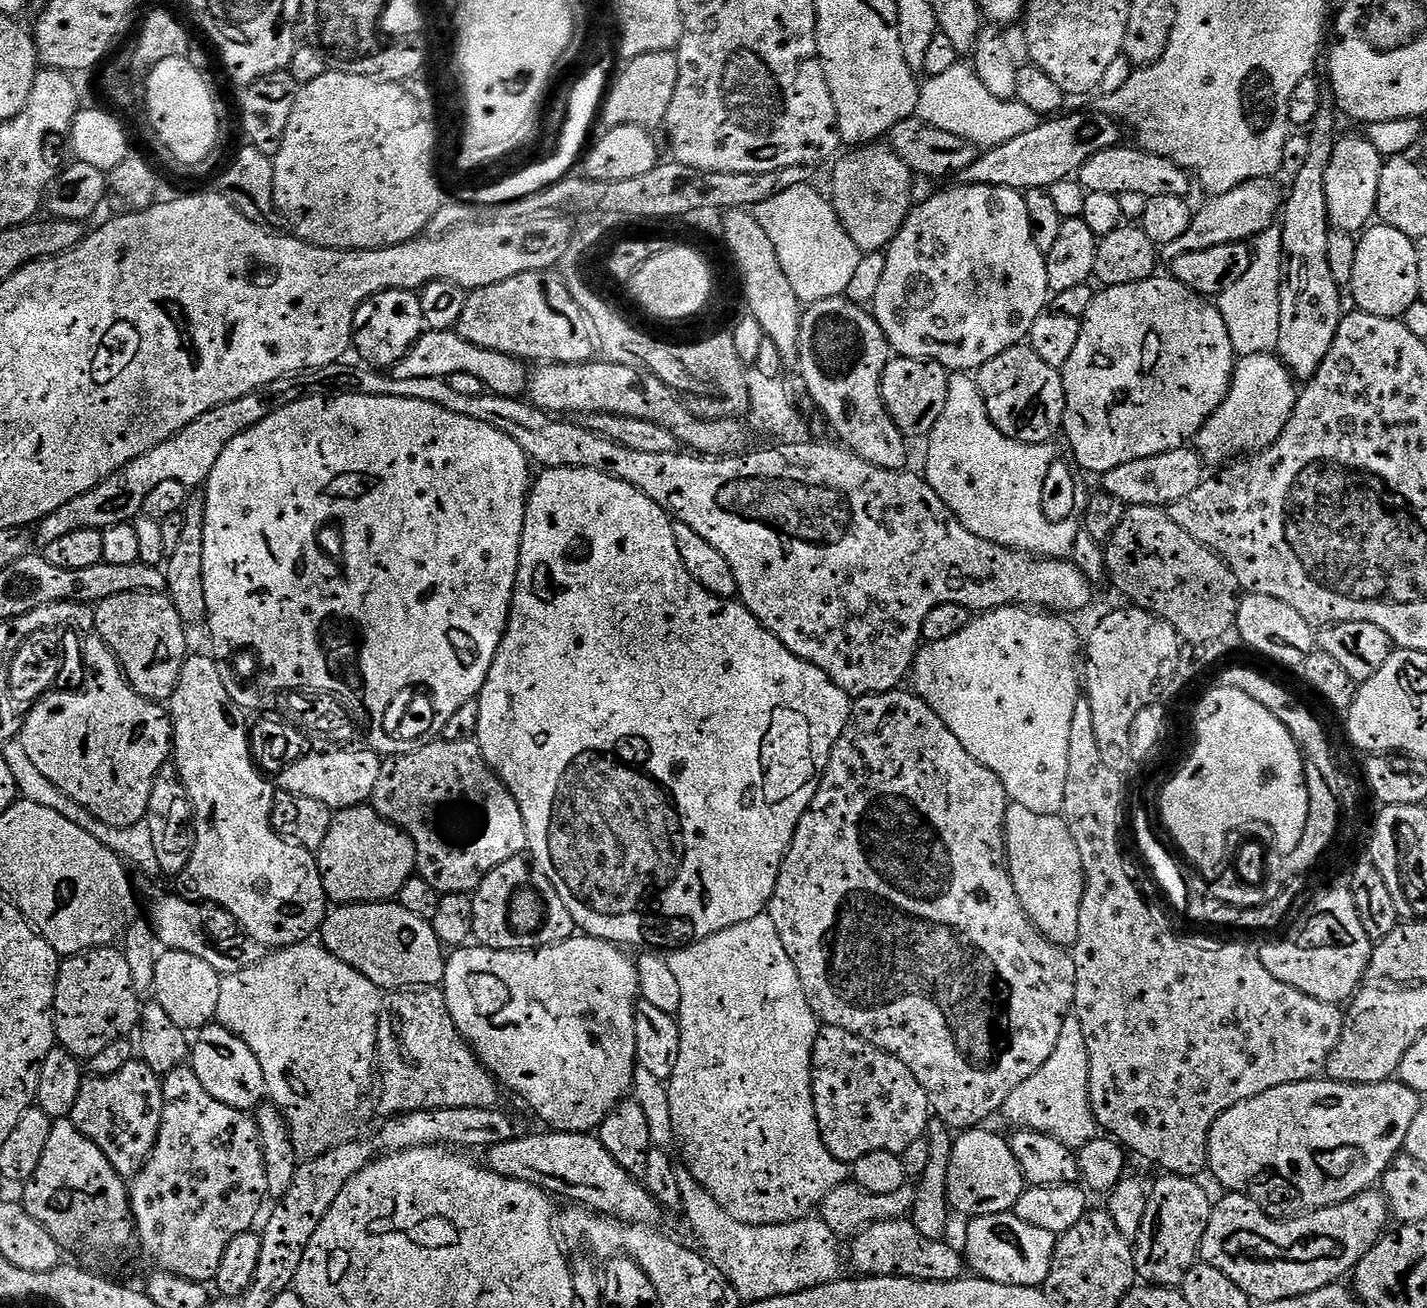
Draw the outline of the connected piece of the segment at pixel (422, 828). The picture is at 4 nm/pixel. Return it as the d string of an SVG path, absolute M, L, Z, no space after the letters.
M444 739L421 744L401 756L387 757L381 763L370 804L382 819L389 820L412 839L416 847L416 872L436 894L472 894L490 870L527 849L526 822L522 822L518 802L514 802L510 790L486 763L475 739Z

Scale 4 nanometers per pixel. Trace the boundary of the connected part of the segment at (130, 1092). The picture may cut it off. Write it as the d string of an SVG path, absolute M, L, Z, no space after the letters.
M134 1058L130 1062L126 1062L126 1066L122 1066L122 1070L118 1070L118 1074L89 1075L78 1090L78 1102L74 1102L74 1110L70 1119L81 1134L90 1138L90 1142L94 1142L94 1146L98 1146L98 1150L102 1150L102 1154L106 1154L110 1158L117 1158L116 1156L146 1158L156 1145L163 1109L164 1086L161 1073L145 1064L143 1060Z

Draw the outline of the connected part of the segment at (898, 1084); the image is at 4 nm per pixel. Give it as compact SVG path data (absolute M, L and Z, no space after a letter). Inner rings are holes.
M824 1024L822 1028L822 1052L824 1048L824 1106L822 1102L822 1133L824 1144L830 1150L830 1154L834 1158L838 1158L843 1164L849 1166L855 1164L858 1158L862 1158L862 1154L874 1154L874 1150L886 1150L887 1152L895 1152L902 1154L908 1146L916 1139L923 1137L928 1128L928 1120L930 1121L930 1109L928 1107L928 1095L926 1090L922 1090L922 1086L918 1086L918 1078L914 1078L914 1074L910 1074L910 1070L906 1070L906 1066L902 1066L902 1062L898 1062L898 1058L894 1058L889 1052L883 1052L880 1048L875 1048L870 1041L864 1040L855 1031L847 1032L844 1028L839 1028L836 1024Z

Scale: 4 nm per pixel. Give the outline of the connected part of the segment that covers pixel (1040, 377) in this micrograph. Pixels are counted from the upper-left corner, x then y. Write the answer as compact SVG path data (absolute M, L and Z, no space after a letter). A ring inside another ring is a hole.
M1027 343L1002 350L998 358L990 358L974 376L992 425L1006 438L1023 444L1047 444L1064 423L1064 377L1061 369L1038 358Z

